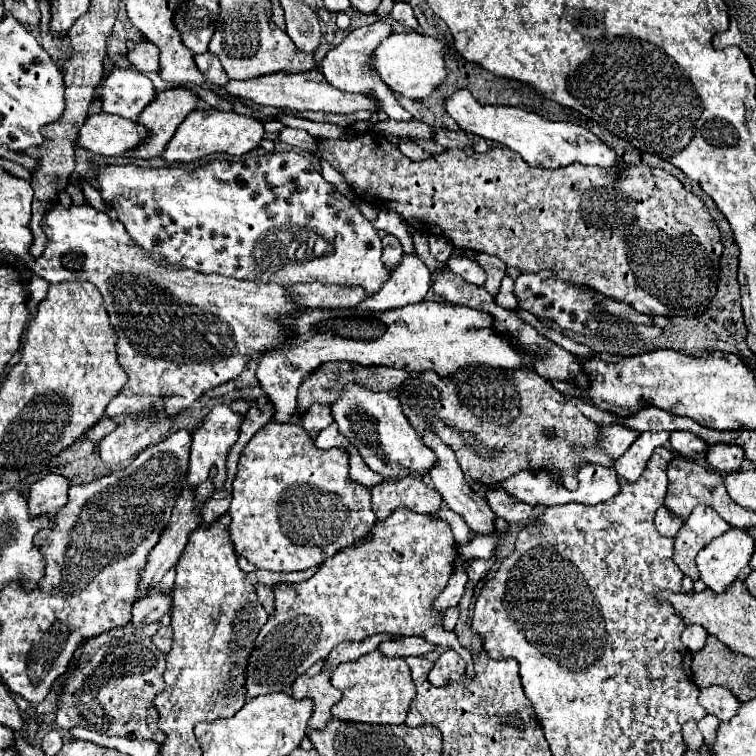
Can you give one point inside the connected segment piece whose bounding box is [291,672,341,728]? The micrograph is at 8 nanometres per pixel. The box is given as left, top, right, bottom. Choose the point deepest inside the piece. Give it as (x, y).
(319, 688)

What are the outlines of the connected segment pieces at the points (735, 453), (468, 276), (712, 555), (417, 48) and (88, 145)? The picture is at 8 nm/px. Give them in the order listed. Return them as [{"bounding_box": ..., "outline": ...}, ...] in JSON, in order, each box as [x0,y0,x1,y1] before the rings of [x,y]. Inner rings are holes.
[{"bounding_box":[707,444,745,472],"outline":[[[715,444],[715,446],[709,446],[707,464],[715,472],[733,472],[733,470],[739,470],[743,456],[745,456],[743,448],[739,448],[737,444]]]},{"bounding_box":[447,256,485,286],"outline":[[[459,256],[459,258],[451,258],[449,262],[447,262],[447,266],[455,272],[455,274],[459,274],[459,276],[463,276],[467,282],[471,282],[471,284],[477,284],[477,286],[483,286],[485,284],[485,270],[475,262],[475,260],[469,260],[469,258],[465,258],[465,256]]]},{"bounding_box":[695,528,753,594],"outline":[[[731,528],[697,554],[695,564],[699,578],[711,592],[723,594],[733,580],[745,574],[753,552],[753,538],[741,528]]]},{"bounding_box":[369,32,447,100],"outline":[[[399,32],[387,36],[371,54],[369,64],[379,74],[379,78],[389,86],[391,92],[401,94],[411,100],[427,98],[447,76],[447,68],[443,62],[443,48],[435,38],[421,36],[417,32]]]},{"bounding_box":[75,112,145,156],"outline":[[[99,112],[81,124],[75,146],[85,148],[97,156],[121,156],[141,144],[139,140],[143,138],[145,128],[133,120],[121,120],[121,116]]]}]

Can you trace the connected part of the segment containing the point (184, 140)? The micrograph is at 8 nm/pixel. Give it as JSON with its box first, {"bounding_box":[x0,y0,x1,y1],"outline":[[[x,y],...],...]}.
{"bounding_box":[161,110,265,162],"outline":[[[193,110],[177,128],[173,138],[169,140],[161,158],[165,162],[197,162],[209,154],[229,154],[229,156],[243,156],[255,148],[263,138],[265,130],[263,124],[255,118],[241,116],[237,112],[219,112],[219,110]]]}

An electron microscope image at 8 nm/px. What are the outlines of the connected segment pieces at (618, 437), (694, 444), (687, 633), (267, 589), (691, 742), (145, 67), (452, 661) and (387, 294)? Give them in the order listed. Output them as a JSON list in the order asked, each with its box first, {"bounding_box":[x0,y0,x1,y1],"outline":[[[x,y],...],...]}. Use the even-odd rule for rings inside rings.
[{"bounding_box":[601,424,639,460],"outline":[[[613,424],[613,426],[601,426],[601,450],[605,450],[607,456],[611,456],[613,460],[617,460],[619,456],[623,456],[629,446],[635,442],[635,438],[639,436],[639,432],[633,432],[627,426],[621,424]]]},{"bounding_box":[669,432,707,460],"outline":[[[671,432],[669,444],[683,458],[705,460],[707,456],[707,442],[695,436],[693,432]]]},{"bounding_box":[681,626,707,652],"outline":[[[687,626],[681,634],[681,642],[691,650],[691,652],[697,652],[703,644],[705,644],[705,638],[707,638],[707,632],[705,628],[701,626]]]},{"bounding_box":[257,584,275,614],"outline":[[[257,584],[257,596],[259,596],[259,602],[263,604],[265,612],[267,612],[267,614],[271,614],[271,612],[273,612],[273,604],[275,604],[273,586],[267,586],[267,584]]]},{"bounding_box":[683,720,703,750],"outline":[[[689,720],[683,724],[683,740],[685,740],[687,748],[691,748],[691,750],[699,750],[703,746],[703,734],[699,732],[695,720]]]},{"bounding_box":[127,40,157,72],"outline":[[[143,40],[133,50],[127,52],[127,60],[139,70],[139,72],[157,72],[157,48],[153,48],[151,42]]]},{"bounding_box":[429,650,465,686],"outline":[[[447,650],[435,660],[429,672],[429,682],[433,686],[447,686],[451,682],[457,682],[457,678],[461,678],[463,674],[465,674],[465,660],[459,658],[457,652]]]},{"bounding_box":[359,252,431,310],"outline":[[[415,252],[403,254],[399,266],[393,270],[383,290],[377,296],[373,296],[373,300],[365,298],[359,308],[387,310],[423,302],[427,294],[427,280],[431,284],[431,272],[427,278],[427,266],[423,264],[423,260]]]}]

